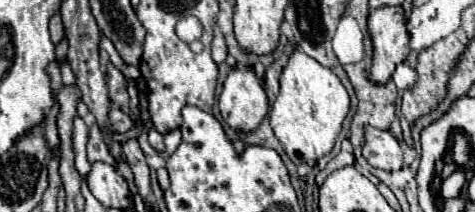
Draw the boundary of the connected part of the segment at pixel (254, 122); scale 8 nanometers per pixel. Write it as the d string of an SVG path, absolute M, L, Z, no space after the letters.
M233 68L219 96L223 118L233 130L255 130L269 110L267 90L253 68Z

